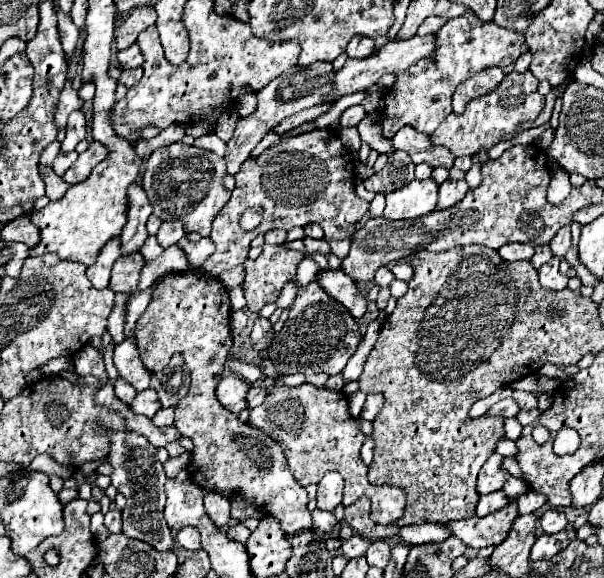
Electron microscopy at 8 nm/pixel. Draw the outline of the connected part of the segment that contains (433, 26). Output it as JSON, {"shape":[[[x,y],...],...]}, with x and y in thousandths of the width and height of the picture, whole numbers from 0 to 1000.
{"shape":[[[714,28],[714,31],[707,31],[697,45],[694,45],[694,52],[690,52],[690,59],[694,62],[704,62],[704,59],[720,59],[733,42],[737,42],[740,35],[737,31],[724,31],[724,28]]]}

